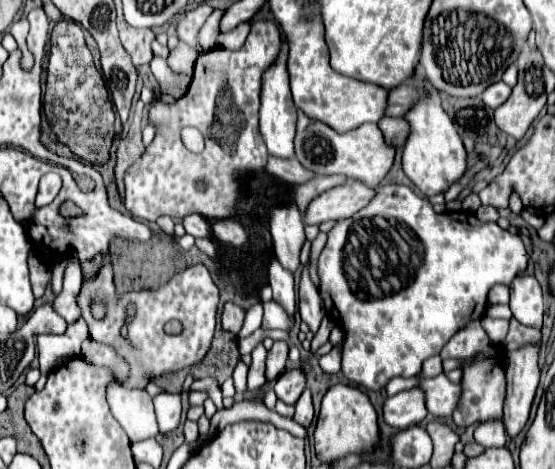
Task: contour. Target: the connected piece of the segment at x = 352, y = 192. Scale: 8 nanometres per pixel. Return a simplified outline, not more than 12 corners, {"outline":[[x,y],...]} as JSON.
{"outline":[[360,181],[336,185],[314,197],[306,225],[348,219],[374,195]]}

